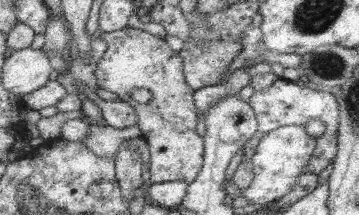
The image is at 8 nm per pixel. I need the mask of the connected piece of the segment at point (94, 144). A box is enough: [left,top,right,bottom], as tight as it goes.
[81,125,142,160]

